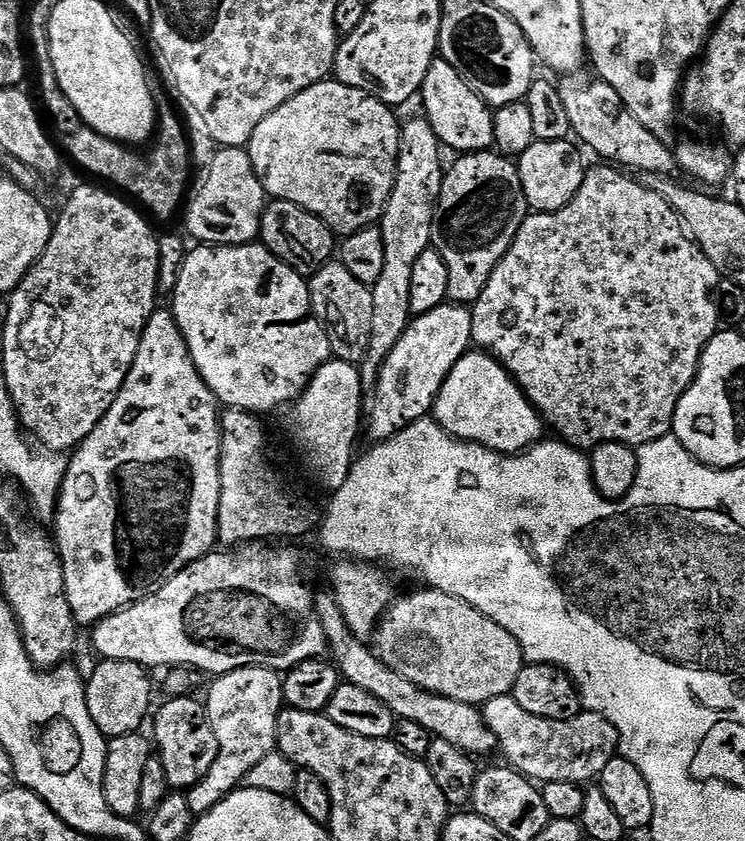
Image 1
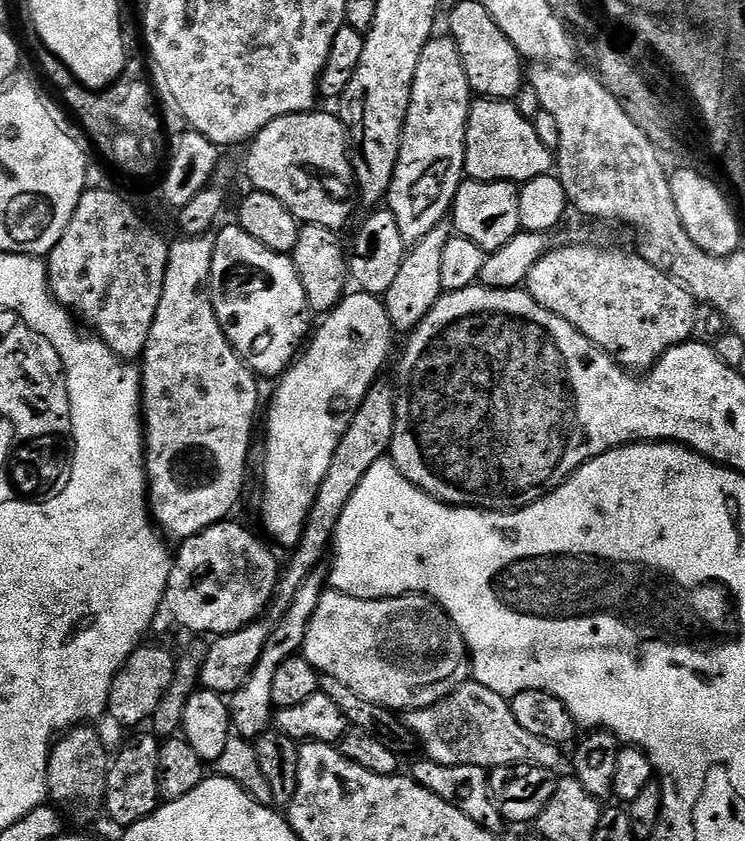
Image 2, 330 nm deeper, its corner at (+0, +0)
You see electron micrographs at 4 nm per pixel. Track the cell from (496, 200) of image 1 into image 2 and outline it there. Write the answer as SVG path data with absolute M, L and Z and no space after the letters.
M465 179L450 209L450 224L455 235L470 238L474 246L478 246L484 253L490 253L506 246L510 238L522 231L518 202L520 194L517 185L510 180L474 180Z

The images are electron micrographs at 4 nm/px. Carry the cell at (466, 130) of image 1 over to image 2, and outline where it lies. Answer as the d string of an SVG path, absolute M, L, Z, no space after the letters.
M491 98L473 99L464 143L464 171L471 179L523 182L547 176L553 168L553 149L542 146L538 130L534 130L530 120L518 114L515 103Z

